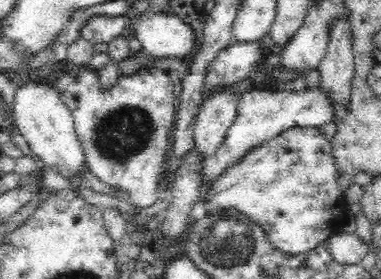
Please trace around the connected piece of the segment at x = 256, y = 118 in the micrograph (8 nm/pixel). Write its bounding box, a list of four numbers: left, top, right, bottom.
[200,85,335,200]

